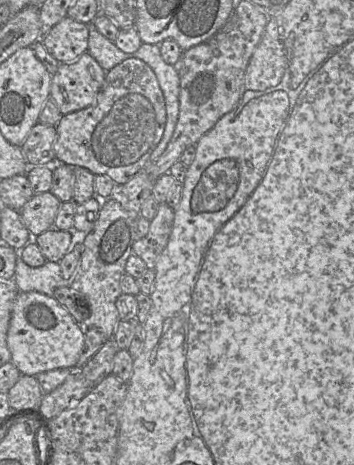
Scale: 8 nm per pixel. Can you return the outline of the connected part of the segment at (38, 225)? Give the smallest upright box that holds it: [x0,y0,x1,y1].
[19,191,61,236]

